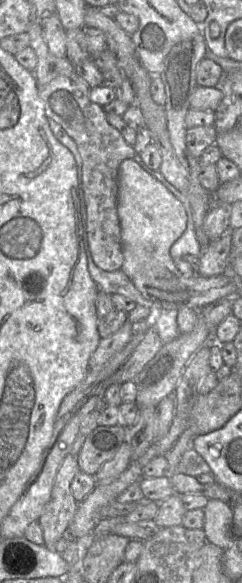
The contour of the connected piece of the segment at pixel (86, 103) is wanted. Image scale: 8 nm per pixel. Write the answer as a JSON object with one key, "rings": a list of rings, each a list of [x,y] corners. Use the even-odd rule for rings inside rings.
{"rings":[[[76,72],[57,76],[40,89],[48,119],[60,125],[75,141],[82,159],[82,183],[86,204],[86,230],[90,254],[97,267],[113,272],[120,270],[123,250],[120,221],[117,212],[118,172],[124,160],[135,157],[133,146],[107,120],[102,106],[89,98],[91,88]]]}

